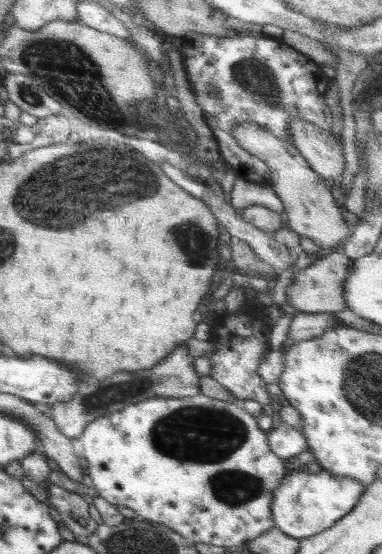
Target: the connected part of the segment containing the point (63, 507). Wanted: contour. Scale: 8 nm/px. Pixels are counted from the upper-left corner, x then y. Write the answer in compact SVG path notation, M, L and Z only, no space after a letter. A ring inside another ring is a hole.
M47 483L47 491L49 491L48 504L58 510L67 521L68 528L77 536L87 538L97 530L98 524L89 516L89 504L81 495L50 483ZM79 518L85 518L86 526L80 526Z

